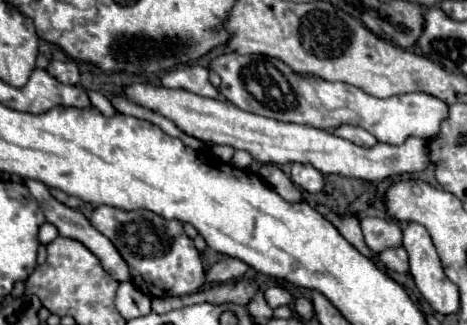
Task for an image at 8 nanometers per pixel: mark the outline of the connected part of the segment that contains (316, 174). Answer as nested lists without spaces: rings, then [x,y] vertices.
[[[291,164],[291,180],[299,188],[313,192],[313,194],[321,192],[325,188],[325,182],[327,182],[325,174],[319,172],[317,168],[313,168],[311,164]]]

